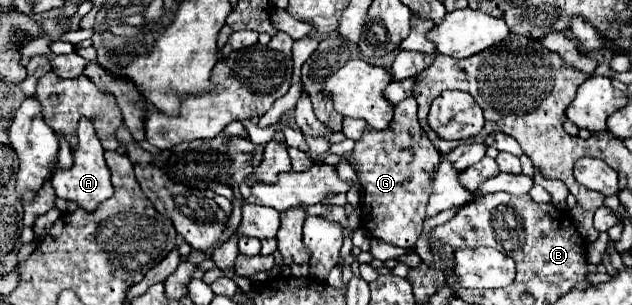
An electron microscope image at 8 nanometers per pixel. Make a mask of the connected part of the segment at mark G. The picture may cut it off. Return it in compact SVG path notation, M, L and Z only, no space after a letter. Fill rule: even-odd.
M415 97L403 99L395 105L395 117L389 129L377 131L365 127L361 139L355 143L353 159L357 161L357 179L363 185L361 225L371 237L391 245L409 249L421 235L426 206L432 193L433 171L442 160L417 121Z

